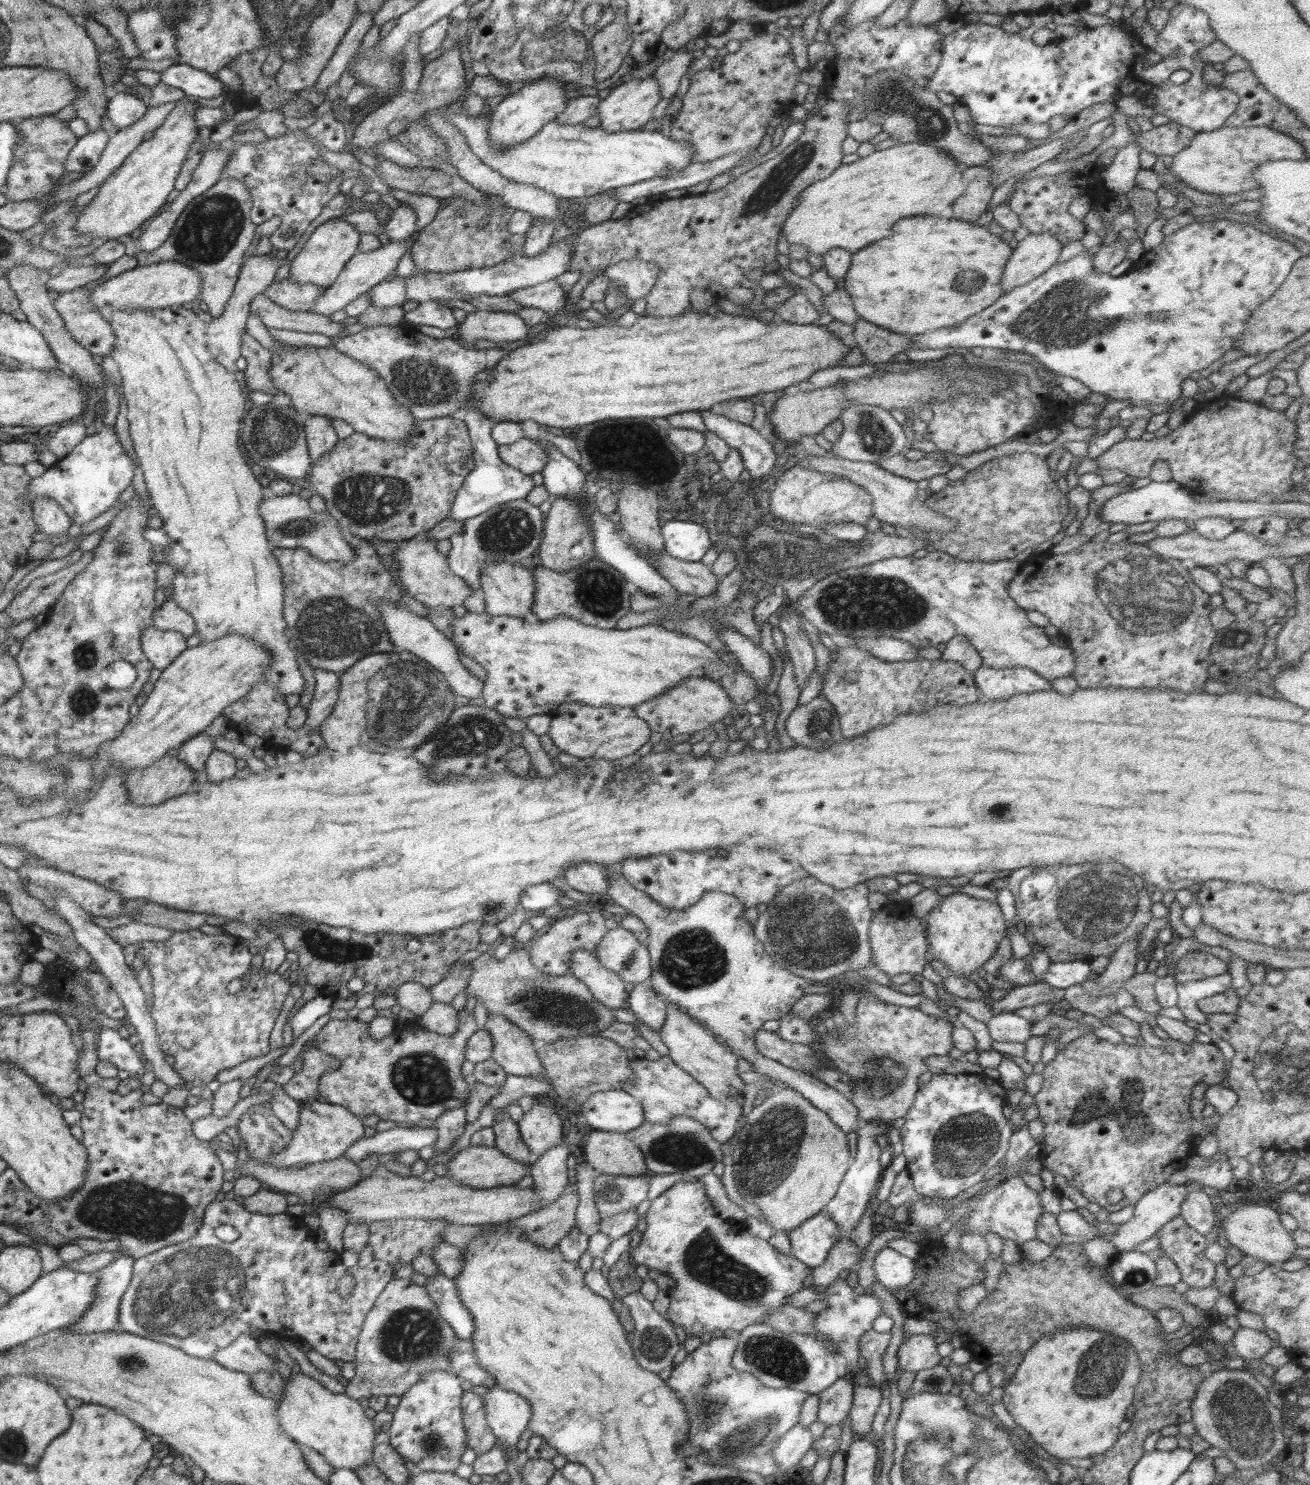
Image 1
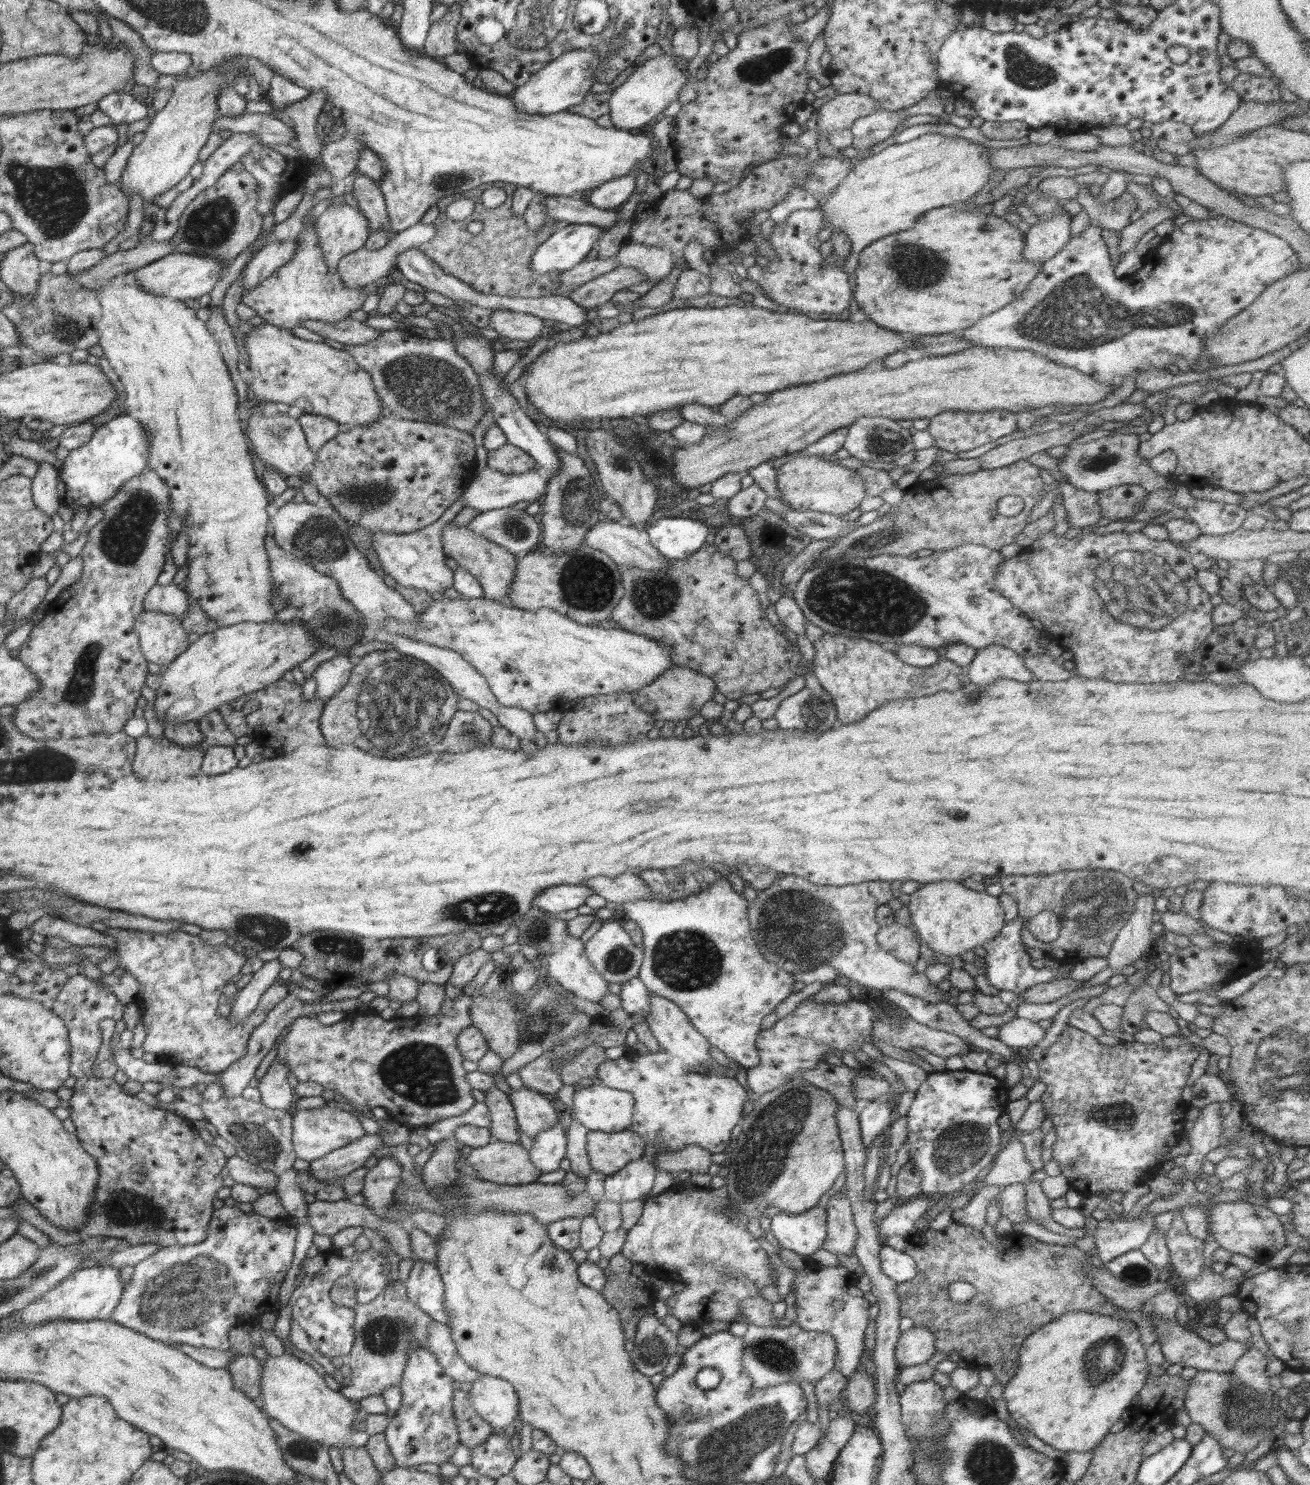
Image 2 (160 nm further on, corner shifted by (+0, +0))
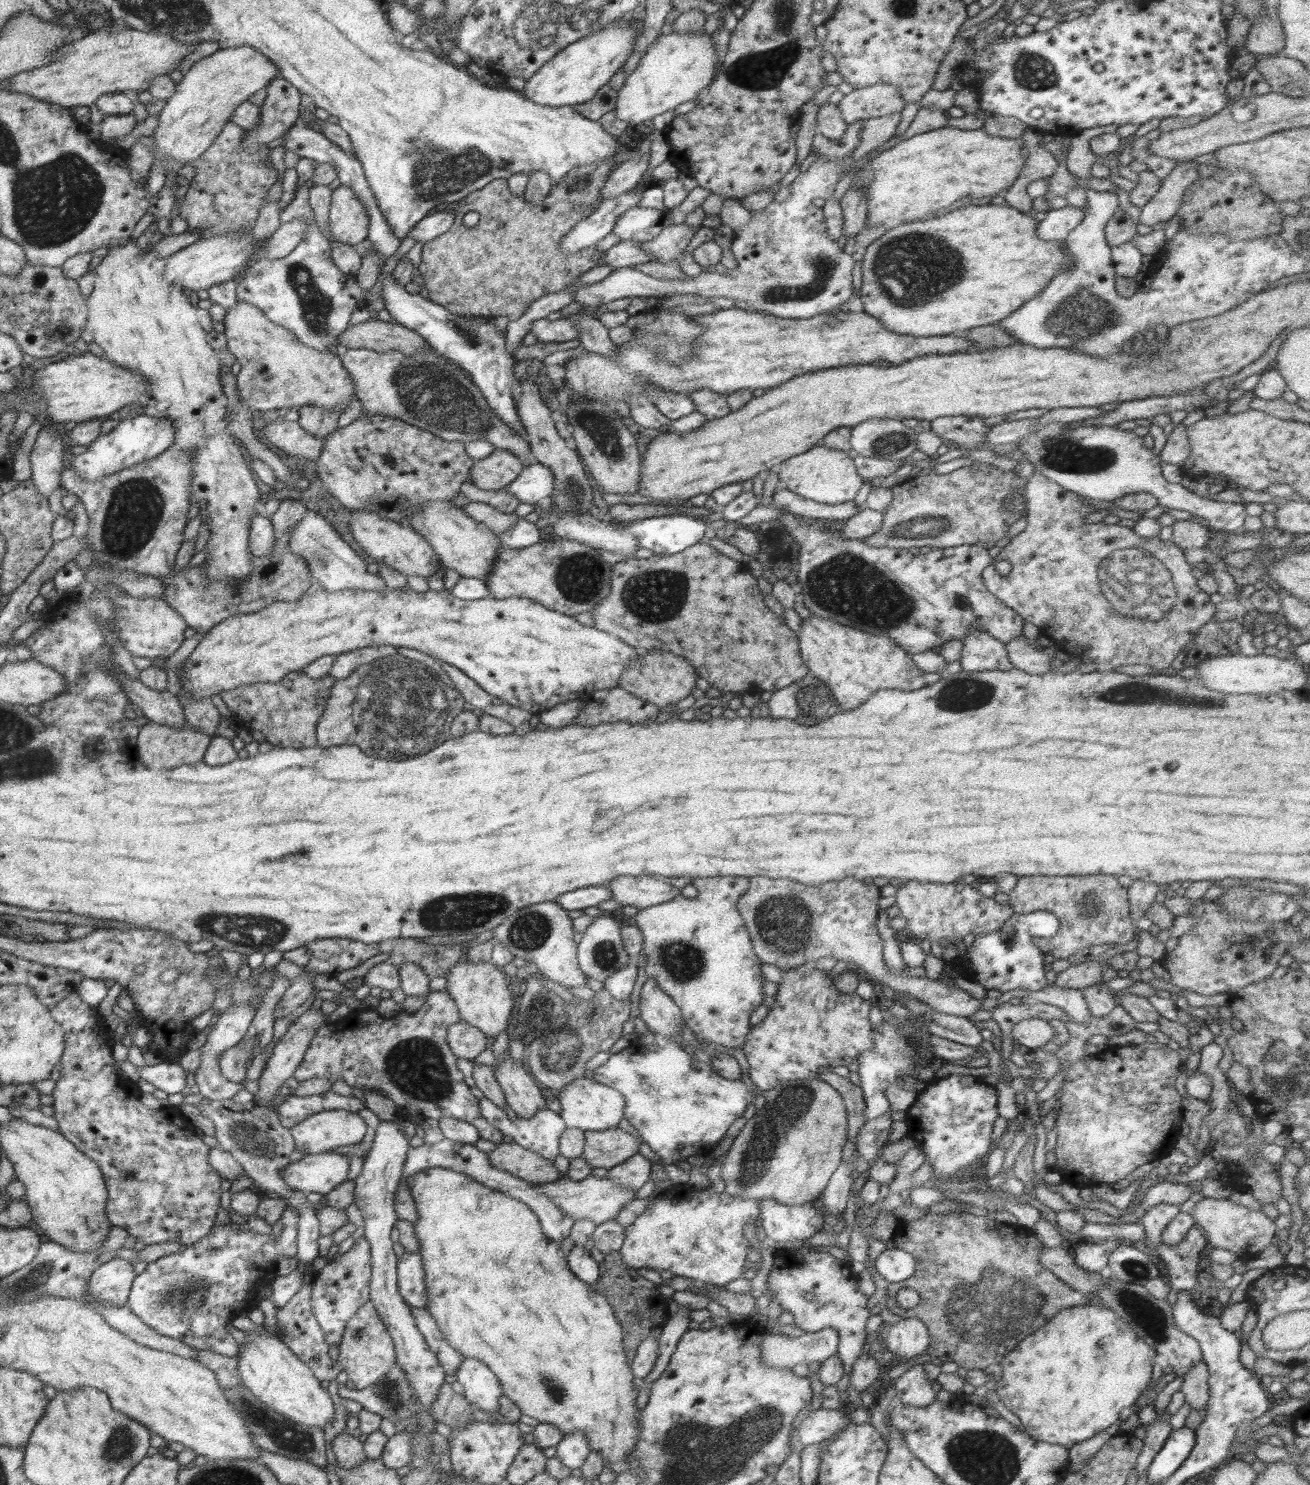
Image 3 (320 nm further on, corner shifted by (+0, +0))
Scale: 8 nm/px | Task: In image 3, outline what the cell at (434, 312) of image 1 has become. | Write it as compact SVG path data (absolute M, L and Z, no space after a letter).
M308 185L300 186L296 198L280 214L280 221L284 223L300 218L300 220L304 220L308 224L308 231L304 233L302 241L300 241L298 246L286 258L282 258L281 260L264 259L256 262L237 284L237 298L240 301L249 302L251 305L259 308L269 318L268 320L270 322L274 322L274 324L290 330L296 336L296 339L304 343L304 345L324 352L328 350L329 346L338 345L336 339L348 329L350 316L352 316L355 310L366 307L371 294L372 296L376 296L376 298L381 298L382 301L383 298L381 284L379 282L371 289L362 289L354 276L349 274L344 275L334 265L330 242L322 235L320 225L316 223L316 215L314 215L314 210L310 207L310 203L308 203L308 192Z

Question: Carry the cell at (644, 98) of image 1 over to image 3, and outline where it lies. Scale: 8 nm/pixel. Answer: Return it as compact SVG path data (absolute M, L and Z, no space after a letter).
M704 29L686 34L661 33L646 49L634 72L625 77L614 110L618 118L630 125L640 124L668 110L674 111L684 102L696 100L700 90L708 87L715 78L719 62L714 47L712 37L704 33Z

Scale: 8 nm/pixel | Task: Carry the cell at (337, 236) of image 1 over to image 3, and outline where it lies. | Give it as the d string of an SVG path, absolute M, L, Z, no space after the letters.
M341 185L332 191L328 209L328 232L332 242L351 247L368 237L368 214L362 202L348 186Z

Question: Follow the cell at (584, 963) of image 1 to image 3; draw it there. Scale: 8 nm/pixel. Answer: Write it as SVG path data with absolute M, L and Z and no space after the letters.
M550 900L526 906L517 910L511 917L505 918L504 922L492 929L492 932L497 943L504 949L510 951L514 957L534 962L539 972L550 980L568 988L587 986L587 976L578 964L578 945L574 941L576 932L572 920L568 917L568 911L558 903Z

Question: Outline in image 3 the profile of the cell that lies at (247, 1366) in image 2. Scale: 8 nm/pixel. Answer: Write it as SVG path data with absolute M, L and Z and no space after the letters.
M197 1349L197 1361L214 1372L218 1384L223 1389L243 1385L239 1372L237 1372L237 1356L222 1356L211 1350Z

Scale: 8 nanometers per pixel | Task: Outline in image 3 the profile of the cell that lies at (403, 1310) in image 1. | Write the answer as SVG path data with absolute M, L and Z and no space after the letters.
M368 1302L361 1306L347 1322L344 1334L339 1342L337 1361L348 1375L349 1386L358 1390L374 1385L396 1363L393 1340L372 1303Z

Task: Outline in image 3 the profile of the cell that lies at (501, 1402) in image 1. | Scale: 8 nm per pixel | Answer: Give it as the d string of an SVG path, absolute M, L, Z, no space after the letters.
M464 1357L451 1380L462 1384L463 1395L475 1408L498 1412L498 1398L503 1395L498 1377L480 1359Z

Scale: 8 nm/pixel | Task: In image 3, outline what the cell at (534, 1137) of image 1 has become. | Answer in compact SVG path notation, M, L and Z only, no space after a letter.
M508 1057L495 1064L493 1075L502 1087L505 1101L518 1117L529 1119L537 1110L546 1107L541 1086L524 1063Z

